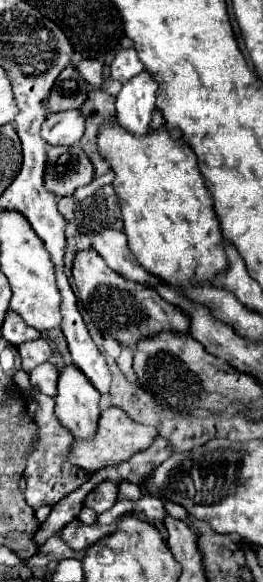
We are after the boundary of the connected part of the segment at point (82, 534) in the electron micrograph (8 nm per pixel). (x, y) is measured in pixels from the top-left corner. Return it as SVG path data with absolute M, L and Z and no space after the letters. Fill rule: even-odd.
M71 521L71 523L67 523L67 525L59 531L59 535L63 537L63 541L65 541L73 551L83 551L87 545L99 541L101 535L107 537L107 535L113 533L113 531L117 529L117 525L117 521L110 525L101 525L101 523L85 525L85 523L81 523L81 521ZM71 535L77 535L77 543L69 543L69 541L67 541Z

